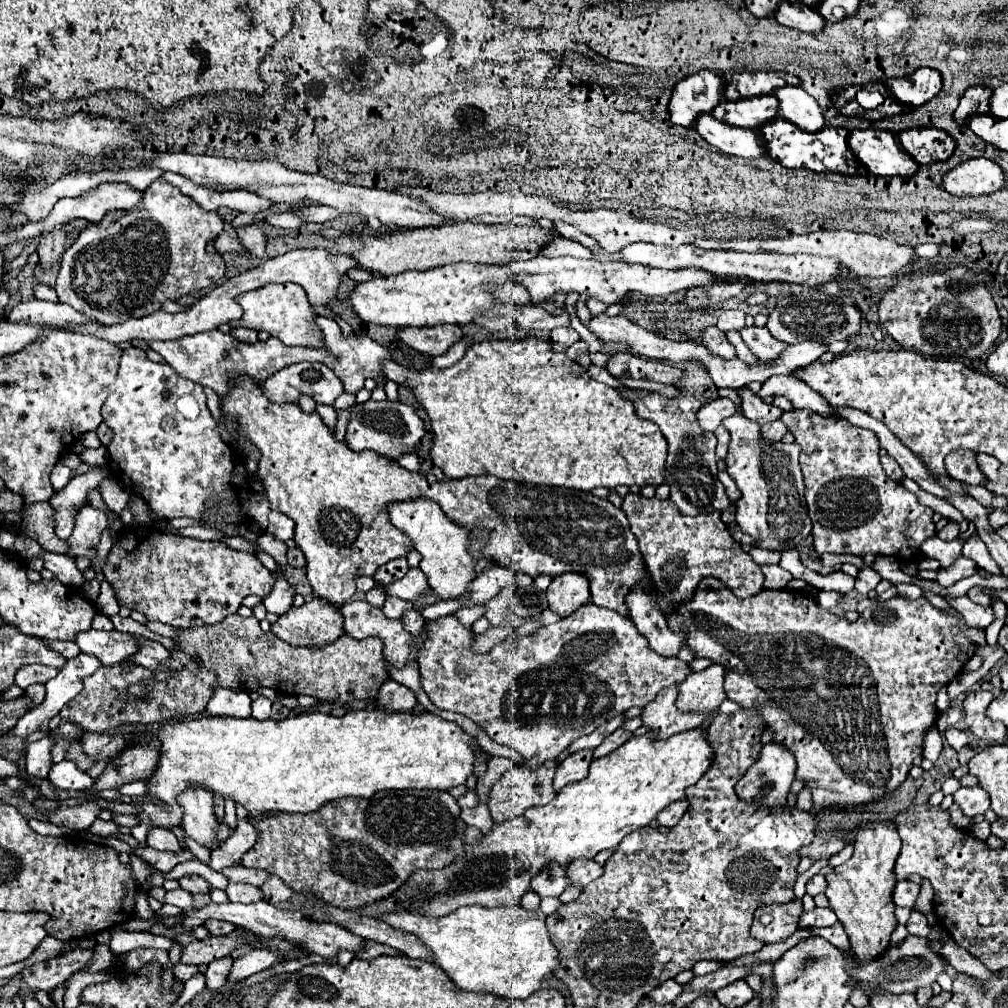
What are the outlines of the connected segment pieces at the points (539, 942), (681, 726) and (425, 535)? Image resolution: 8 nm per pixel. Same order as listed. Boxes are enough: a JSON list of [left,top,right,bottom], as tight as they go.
[[381,906,559,1000],[643,686,715,738],[389,498,475,600]]

